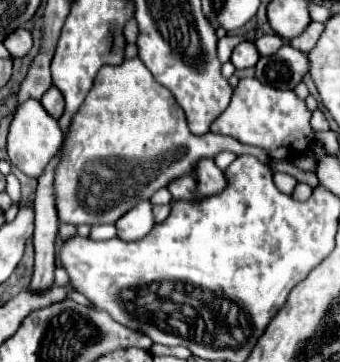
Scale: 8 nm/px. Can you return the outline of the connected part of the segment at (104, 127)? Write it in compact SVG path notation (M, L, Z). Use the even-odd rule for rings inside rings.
M127 59L117 67L103 67L79 113L73 117L63 161L55 173L59 221L71 225L115 223L123 213L139 201L149 199L169 181L191 173L201 157L215 157L221 151L253 155L263 165L271 163L265 149L249 147L215 133L193 135L171 91L159 85L139 59ZM107 169L121 169L121 177L115 177L115 171L111 171L111 179L105 177Z

